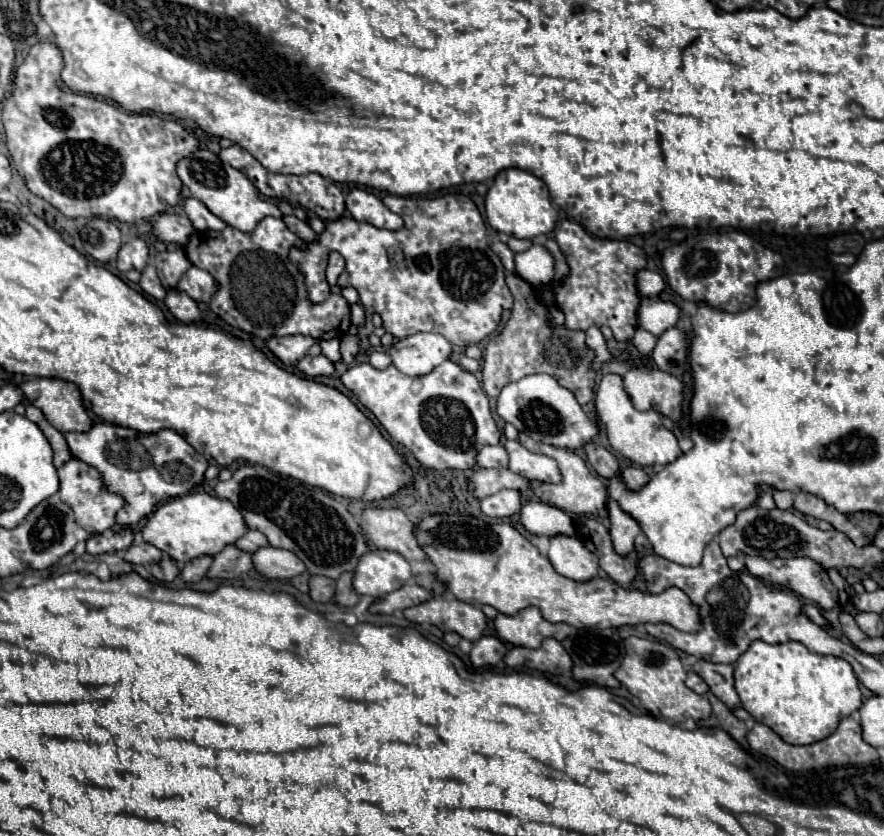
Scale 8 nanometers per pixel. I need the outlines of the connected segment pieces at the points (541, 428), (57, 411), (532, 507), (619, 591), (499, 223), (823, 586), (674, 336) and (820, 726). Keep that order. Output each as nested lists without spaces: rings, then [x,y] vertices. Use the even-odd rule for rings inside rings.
[[[548,374],[524,376],[502,388],[498,396],[498,416],[518,432],[526,432],[532,440],[564,450],[578,450],[598,436],[598,424],[584,414],[576,396]]]
[[[31,378],[22,384],[30,404],[40,408],[48,422],[60,432],[86,432],[92,420],[82,406],[82,394],[76,384],[58,378]]]
[[[528,502],[526,506],[522,506],[520,516],[524,528],[532,534],[554,536],[554,532],[566,532],[568,536],[574,536],[574,526],[570,516],[550,504]]]
[[[436,514],[426,516],[416,530],[416,538],[420,546],[426,550],[428,558],[436,566],[436,578],[442,580],[448,590],[462,602],[482,606],[490,604],[498,612],[514,616],[514,612],[520,612],[522,608],[536,606],[542,610],[546,620],[550,622],[564,622],[574,628],[612,628],[612,626],[638,626],[638,624],[670,624],[676,630],[682,632],[698,632],[702,628],[702,618],[698,614],[698,606],[690,602],[690,598],[680,588],[668,588],[660,594],[640,592],[632,588],[622,588],[620,584],[612,582],[610,578],[592,578],[588,582],[576,582],[562,574],[558,574],[550,560],[538,552],[534,544],[530,544],[518,530],[514,530],[510,524],[486,524],[474,516],[448,516],[448,514]]]
[[[518,168],[502,170],[494,178],[485,196],[485,215],[486,222],[492,226],[492,230],[504,232],[514,238],[528,238],[528,240],[532,240],[538,234],[550,234],[558,220],[546,184],[538,180],[534,174]]]
[[[744,556],[746,568],[752,576],[764,580],[764,582],[774,582],[774,584],[782,584],[786,588],[790,588],[792,592],[796,592],[798,596],[802,596],[804,600],[814,602],[816,606],[820,606],[822,610],[832,610],[838,604],[838,590],[834,588],[834,584],[830,582],[826,570],[820,564],[814,564],[814,560],[810,558],[794,558],[794,560],[762,560],[758,556]]]
[[[678,328],[666,330],[658,338],[658,344],[654,346],[650,358],[656,364],[656,368],[660,368],[662,372],[668,372],[668,374],[674,374],[674,376],[682,376],[684,372],[690,370],[686,336]]]
[[[756,640],[750,644],[736,660],[734,688],[742,708],[788,744],[812,744],[828,738],[844,716],[862,706],[862,694],[850,664],[836,656],[814,654],[798,642],[766,644]]]

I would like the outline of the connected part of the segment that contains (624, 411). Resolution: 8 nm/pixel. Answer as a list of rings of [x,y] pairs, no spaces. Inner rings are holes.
[[[616,374],[602,376],[596,390],[596,412],[598,412],[598,418],[606,424],[610,446],[624,458],[630,458],[634,464],[640,464],[640,466],[670,464],[682,454],[682,450],[678,448],[676,436],[662,426],[660,414],[656,410],[646,410],[646,412],[636,410],[622,388],[622,378]]]

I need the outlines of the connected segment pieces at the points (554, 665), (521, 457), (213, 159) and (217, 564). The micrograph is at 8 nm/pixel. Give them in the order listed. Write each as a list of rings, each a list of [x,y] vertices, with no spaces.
[[[544,638],[540,648],[536,648],[536,650],[532,650],[532,648],[510,648],[504,662],[510,668],[526,666],[532,670],[548,672],[548,674],[570,672],[570,668],[572,668],[572,660],[570,660],[568,652],[554,638]]]
[[[508,440],[506,452],[510,454],[508,468],[516,474],[526,476],[528,480],[538,482],[558,482],[558,466],[548,456],[538,456],[530,450],[526,450],[520,442]]]
[[[198,150],[192,156],[180,160],[178,176],[180,176],[182,184],[188,186],[188,190],[192,192],[194,198],[198,198],[212,214],[222,218],[232,228],[238,228],[242,232],[252,232],[256,228],[258,220],[262,220],[264,216],[282,218],[282,212],[278,206],[260,198],[258,190],[250,184],[250,180],[242,172],[234,170],[232,166],[222,166],[218,156],[208,150]]]
[[[226,546],[222,552],[218,552],[212,560],[210,578],[238,578],[240,574],[252,570],[252,554],[238,550],[236,546]]]

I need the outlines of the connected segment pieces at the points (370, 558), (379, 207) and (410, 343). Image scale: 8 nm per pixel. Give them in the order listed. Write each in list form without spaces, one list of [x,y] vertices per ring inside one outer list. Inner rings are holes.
[[[370,550],[358,562],[354,588],[358,594],[382,598],[402,588],[410,578],[412,570],[402,554],[390,550]]]
[[[354,188],[348,192],[346,208],[354,220],[372,224],[376,228],[400,230],[404,226],[404,222],[398,214],[390,212],[378,196],[374,196],[368,190],[362,190],[362,188]]]
[[[418,332],[392,344],[390,356],[402,374],[424,376],[452,356],[452,344],[440,334]]]

